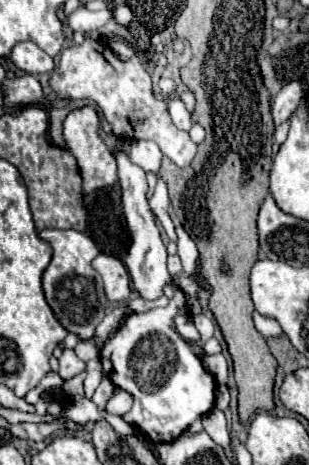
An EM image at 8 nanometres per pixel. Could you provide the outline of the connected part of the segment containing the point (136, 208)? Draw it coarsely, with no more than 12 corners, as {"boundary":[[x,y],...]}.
{"boundary":[[115,153],[131,245],[125,267],[139,297],[171,281],[167,249],[149,209],[145,171]]}

